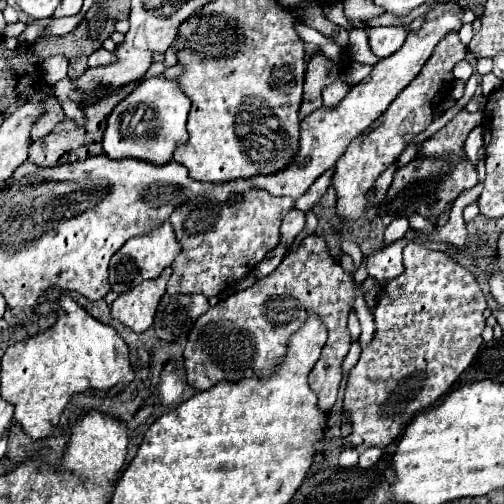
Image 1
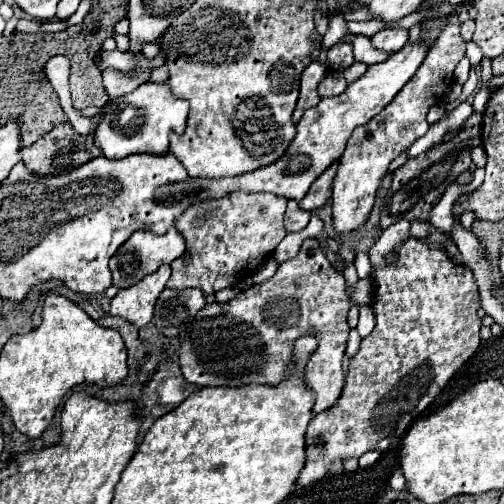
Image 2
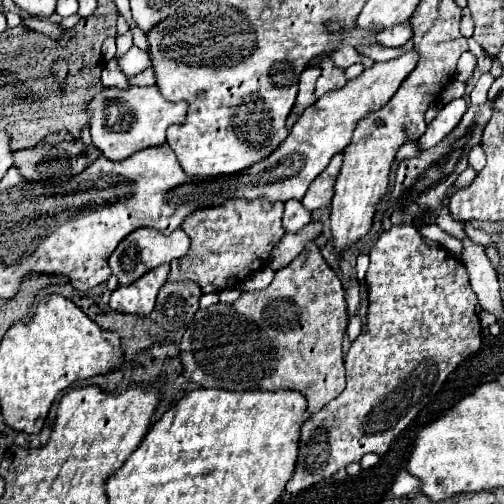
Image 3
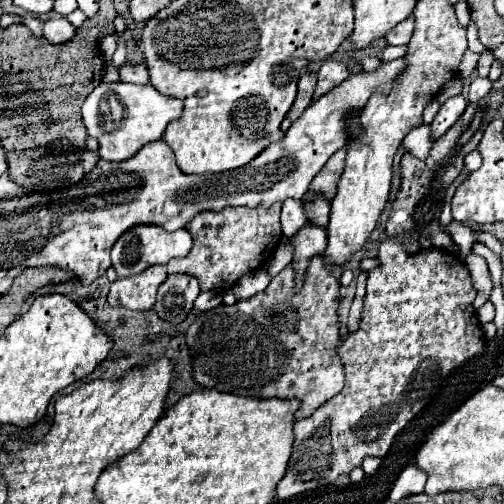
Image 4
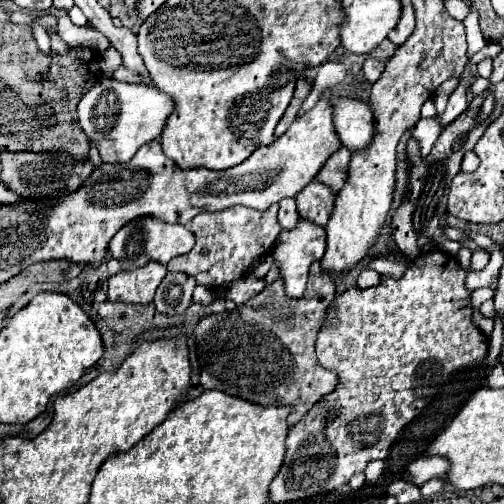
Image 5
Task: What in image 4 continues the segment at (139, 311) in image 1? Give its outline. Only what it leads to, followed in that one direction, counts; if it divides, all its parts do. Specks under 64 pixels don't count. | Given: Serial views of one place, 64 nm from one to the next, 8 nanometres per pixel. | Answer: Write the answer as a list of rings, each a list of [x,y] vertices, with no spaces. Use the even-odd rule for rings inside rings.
[[[166,266],[146,268],[140,276],[110,284],[108,304],[130,310],[152,310],[158,286],[166,280]]]

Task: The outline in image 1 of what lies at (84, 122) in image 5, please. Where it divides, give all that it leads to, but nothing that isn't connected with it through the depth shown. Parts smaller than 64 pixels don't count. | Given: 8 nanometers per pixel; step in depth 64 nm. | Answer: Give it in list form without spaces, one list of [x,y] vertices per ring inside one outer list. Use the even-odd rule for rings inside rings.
[[[164,76],[146,78],[110,114],[102,140],[106,156],[136,158],[156,166],[168,164],[172,160],[174,150],[188,142],[186,132],[188,112],[190,112],[190,98],[184,92],[180,92],[178,80],[168,80]]]

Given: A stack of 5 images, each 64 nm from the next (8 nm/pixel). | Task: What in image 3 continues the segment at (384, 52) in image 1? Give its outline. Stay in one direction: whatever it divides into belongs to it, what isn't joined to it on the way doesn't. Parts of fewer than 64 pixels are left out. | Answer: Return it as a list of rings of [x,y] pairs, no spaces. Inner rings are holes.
[[[402,22],[402,24],[396,24],[392,28],[384,28],[382,32],[376,34],[376,42],[380,46],[388,46],[388,48],[400,48],[404,46],[410,36],[412,36],[412,26],[408,22]]]

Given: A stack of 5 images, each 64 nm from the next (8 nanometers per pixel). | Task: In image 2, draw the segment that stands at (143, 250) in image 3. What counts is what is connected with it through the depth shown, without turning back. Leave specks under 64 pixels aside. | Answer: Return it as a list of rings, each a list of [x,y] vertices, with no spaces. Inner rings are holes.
[[[172,226],[166,234],[158,236],[152,232],[136,232],[132,234],[122,246],[120,252],[116,252],[116,256],[112,256],[110,260],[110,270],[112,270],[112,284],[116,288],[128,288],[138,284],[138,280],[142,280],[144,276],[156,272],[162,264],[170,264],[172,260],[180,258],[184,254],[184,238],[176,232],[176,228]]]

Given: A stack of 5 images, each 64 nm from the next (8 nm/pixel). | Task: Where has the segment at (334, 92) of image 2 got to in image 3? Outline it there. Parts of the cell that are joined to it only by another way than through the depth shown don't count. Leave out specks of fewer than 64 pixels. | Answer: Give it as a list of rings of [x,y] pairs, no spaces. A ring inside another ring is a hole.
[[[332,60],[322,62],[320,68],[322,68],[322,76],[320,76],[318,84],[316,84],[316,96],[318,96],[318,98],[324,96],[326,90],[338,90],[338,88],[342,88],[342,86],[346,84],[344,70],[336,68],[336,66],[332,64]]]

